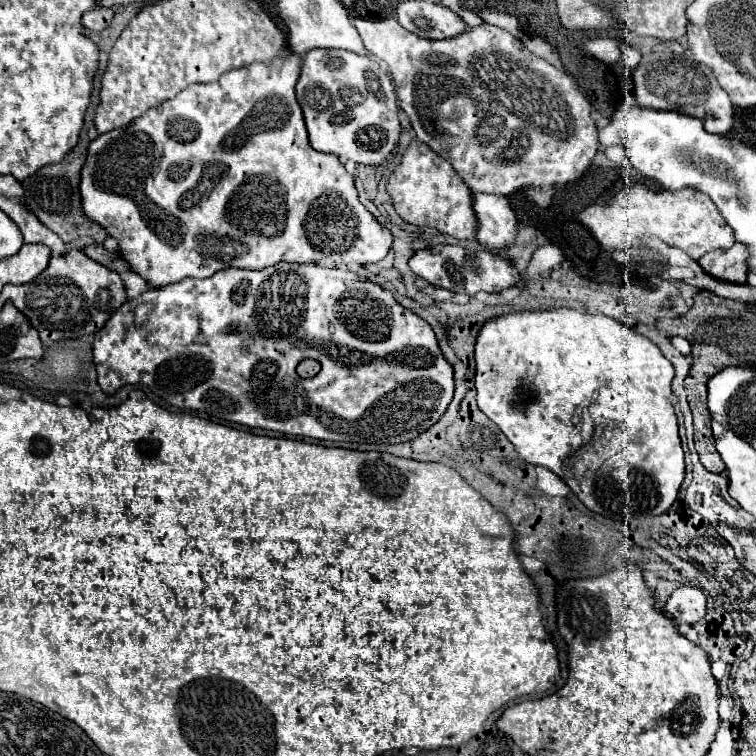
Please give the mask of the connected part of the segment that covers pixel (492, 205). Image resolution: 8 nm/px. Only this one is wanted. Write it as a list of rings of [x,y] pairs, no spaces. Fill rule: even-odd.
[[[477,193],[473,203],[475,215],[479,219],[475,239],[487,247],[505,249],[517,235],[517,219],[503,195]]]

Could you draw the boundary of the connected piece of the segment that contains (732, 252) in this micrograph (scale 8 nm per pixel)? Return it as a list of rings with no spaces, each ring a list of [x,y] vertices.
[[[735,243],[727,251],[709,251],[697,261],[703,271],[725,283],[745,283],[747,281],[747,249]]]

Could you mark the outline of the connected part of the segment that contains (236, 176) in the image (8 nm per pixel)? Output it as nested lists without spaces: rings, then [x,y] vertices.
[[[291,47],[289,51],[291,55],[281,59],[281,69],[265,63],[251,63],[247,67],[227,71],[221,75],[219,81],[205,83],[205,85],[203,83],[191,85],[171,101],[163,101],[161,109],[153,107],[139,119],[131,121],[129,125],[113,129],[109,133],[101,133],[95,141],[89,143],[87,161],[81,169],[81,181],[79,181],[83,213],[93,223],[101,225],[107,231],[107,235],[119,243],[119,253],[129,263],[129,269],[141,275],[151,287],[159,289],[169,283],[183,281],[187,277],[211,277],[217,271],[227,267],[265,269],[267,265],[275,265],[279,261],[321,263],[327,259],[333,259],[335,263],[345,263],[345,265],[347,263],[365,265],[365,263],[377,263],[387,255],[393,243],[393,235],[387,227],[379,225],[379,221],[363,207],[355,189],[353,175],[347,173],[347,169],[335,155],[319,153],[309,145],[303,113],[295,99],[295,83],[301,73],[301,57]]]

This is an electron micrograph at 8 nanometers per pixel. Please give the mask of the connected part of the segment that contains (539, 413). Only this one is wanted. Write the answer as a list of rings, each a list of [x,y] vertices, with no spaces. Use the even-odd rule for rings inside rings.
[[[553,309],[553,311],[523,311],[511,313],[497,319],[487,321],[477,337],[475,345],[475,361],[477,361],[477,405],[479,409],[505,433],[505,437],[515,445],[517,453],[531,465],[541,465],[555,475],[559,475],[569,489],[579,497],[579,501],[593,513],[603,517],[629,521],[635,517],[653,517],[665,513],[673,501],[677,499],[679,487],[685,477],[685,463],[683,463],[683,449],[681,439],[677,433],[677,417],[671,405],[671,381],[673,381],[673,367],[663,359],[659,347],[655,347],[647,337],[629,331],[623,323],[615,319],[607,319],[603,315],[589,315],[579,313],[573,309]]]

